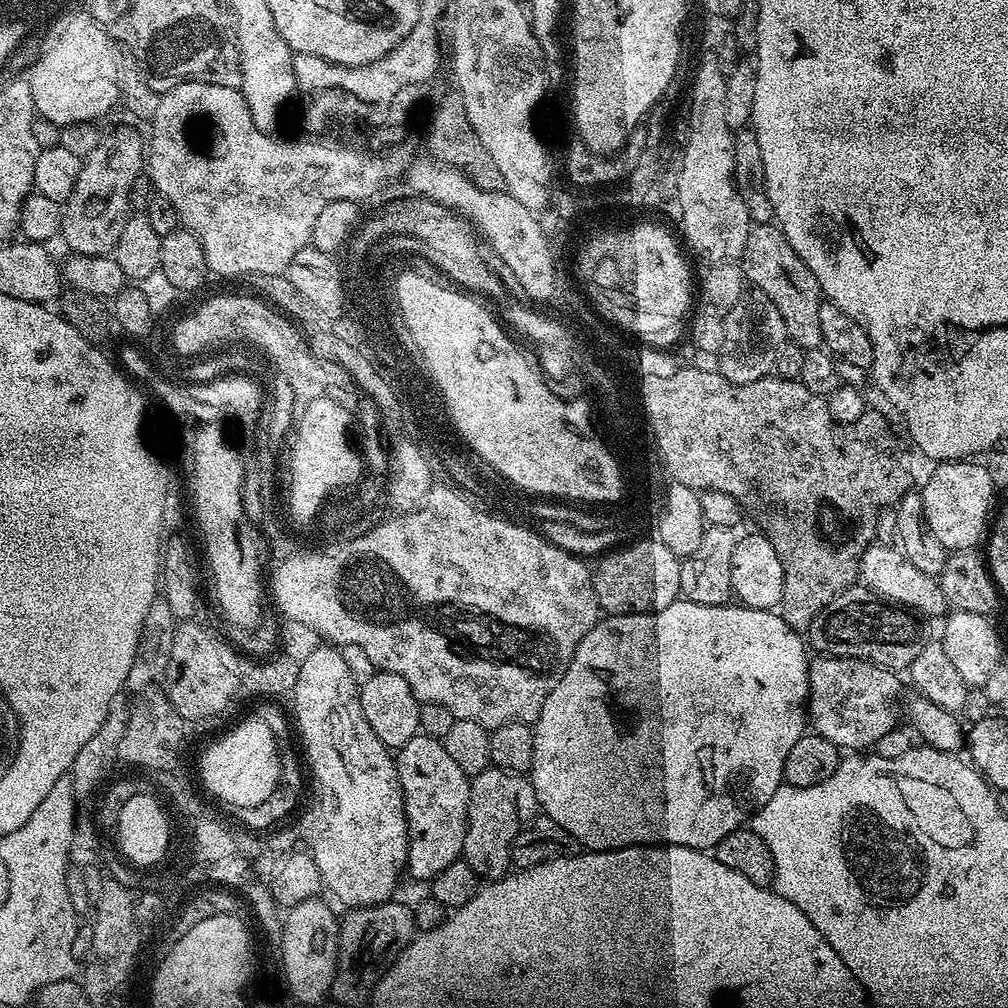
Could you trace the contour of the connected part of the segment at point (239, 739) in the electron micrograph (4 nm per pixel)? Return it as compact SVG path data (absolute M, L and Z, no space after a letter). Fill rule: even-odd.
M258 718L244 720L205 750L200 760L200 776L205 786L218 799L233 804L233 809L258 806L258 802L266 802L266 798L270 798L282 780L276 739Z

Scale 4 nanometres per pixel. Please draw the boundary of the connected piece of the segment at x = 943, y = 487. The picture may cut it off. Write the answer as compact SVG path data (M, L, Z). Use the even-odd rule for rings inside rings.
M961 458L937 463L932 477L922 487L926 522L934 538L938 538L938 542L942 542L942 546L949 550L976 548L990 528L988 511L992 508L994 487L985 465L972 462L971 459Z

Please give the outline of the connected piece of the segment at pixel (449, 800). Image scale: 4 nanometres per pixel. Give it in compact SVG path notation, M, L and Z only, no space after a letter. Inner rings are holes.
M423 734L410 738L394 757L408 822L406 870L414 879L430 882L446 866L461 859L468 825L470 778L446 754L441 741Z

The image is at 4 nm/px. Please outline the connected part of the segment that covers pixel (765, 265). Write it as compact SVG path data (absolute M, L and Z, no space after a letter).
M775 223L752 224L749 227L746 234L746 246L742 250L738 263L744 272L745 281L755 291L766 294L766 298L770 298L770 302L774 302L774 306L778 306L778 314L782 314L784 335L787 339L806 350L823 345L822 325L818 322L818 310L822 303L818 278L814 278L814 274L810 274L810 266L806 266L806 262L802 262L802 258L798 258L798 254L794 254L794 246L790 246L790 242L786 242L786 234L782 234L782 230L777 228Z

